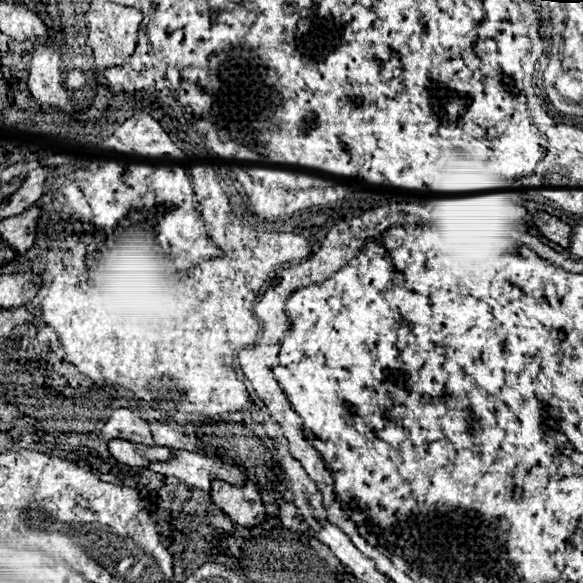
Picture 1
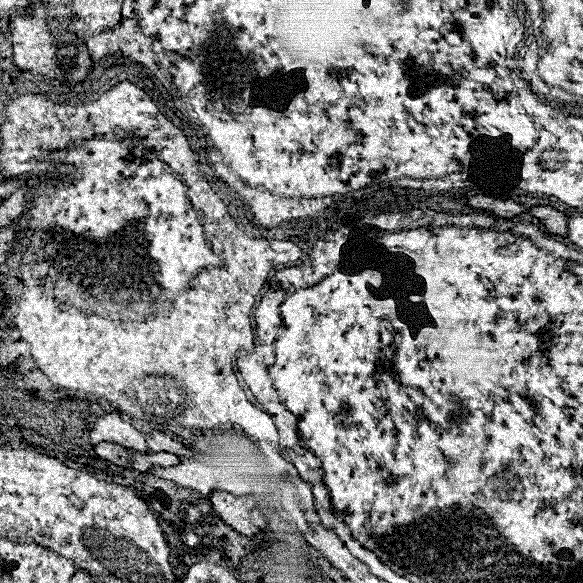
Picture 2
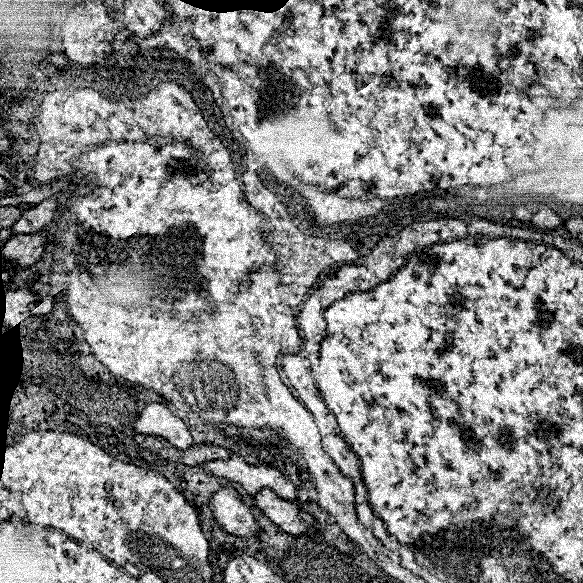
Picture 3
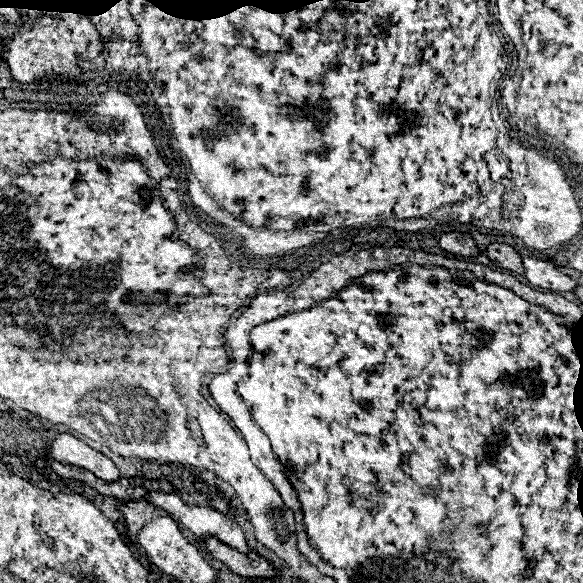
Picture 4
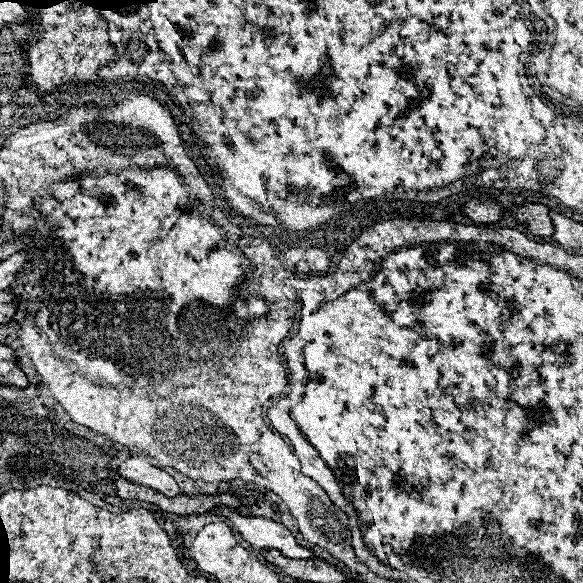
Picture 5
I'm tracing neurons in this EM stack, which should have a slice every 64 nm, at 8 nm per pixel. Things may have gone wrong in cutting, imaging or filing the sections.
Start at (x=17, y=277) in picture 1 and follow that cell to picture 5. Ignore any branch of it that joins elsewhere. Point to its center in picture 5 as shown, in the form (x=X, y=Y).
(x=0, y=362)

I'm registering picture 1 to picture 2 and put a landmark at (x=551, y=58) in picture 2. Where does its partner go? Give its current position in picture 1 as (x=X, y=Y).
(x=569, y=75)

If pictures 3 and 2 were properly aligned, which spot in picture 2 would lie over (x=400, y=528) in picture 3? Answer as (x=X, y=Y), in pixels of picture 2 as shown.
(x=363, y=532)

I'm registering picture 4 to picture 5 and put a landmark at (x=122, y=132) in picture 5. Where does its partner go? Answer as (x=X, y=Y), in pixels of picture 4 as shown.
(x=96, y=117)

